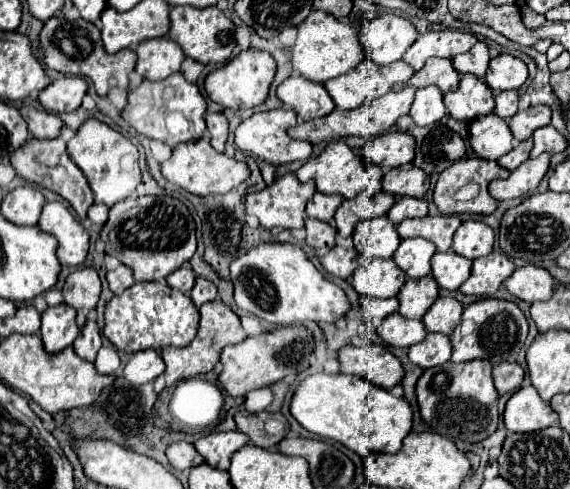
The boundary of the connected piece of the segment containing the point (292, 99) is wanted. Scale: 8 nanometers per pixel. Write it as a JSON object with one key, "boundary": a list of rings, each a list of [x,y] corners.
{"boundary":[[[290,76],[278,86],[278,98],[290,106],[302,120],[314,120],[330,114],[336,106],[324,84],[310,82],[304,76]]]}

